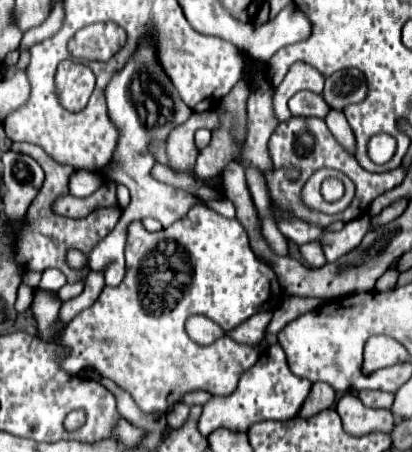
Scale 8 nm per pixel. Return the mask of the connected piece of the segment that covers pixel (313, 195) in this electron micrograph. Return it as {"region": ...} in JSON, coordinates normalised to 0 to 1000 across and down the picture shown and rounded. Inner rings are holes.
{"region":[[[777,374],[777,378],[767,378],[767,383],[743,400],[743,409],[738,409],[738,418],[733,418],[733,449],[738,449],[748,462],[757,462],[757,467],[782,467],[782,471],[791,471],[791,476],[816,476],[816,471],[835,467],[835,462],[854,449],[854,436],[859,436],[859,405],[845,400],[840,387],[830,387],[830,383],[820,383],[820,378],[806,378],[806,374]],[[796,392],[825,396],[825,400],[835,405],[835,414],[840,414],[835,436],[820,440],[820,445],[811,445],[811,449],[786,445],[786,436],[782,436],[777,423],[782,400],[796,396]]]}

